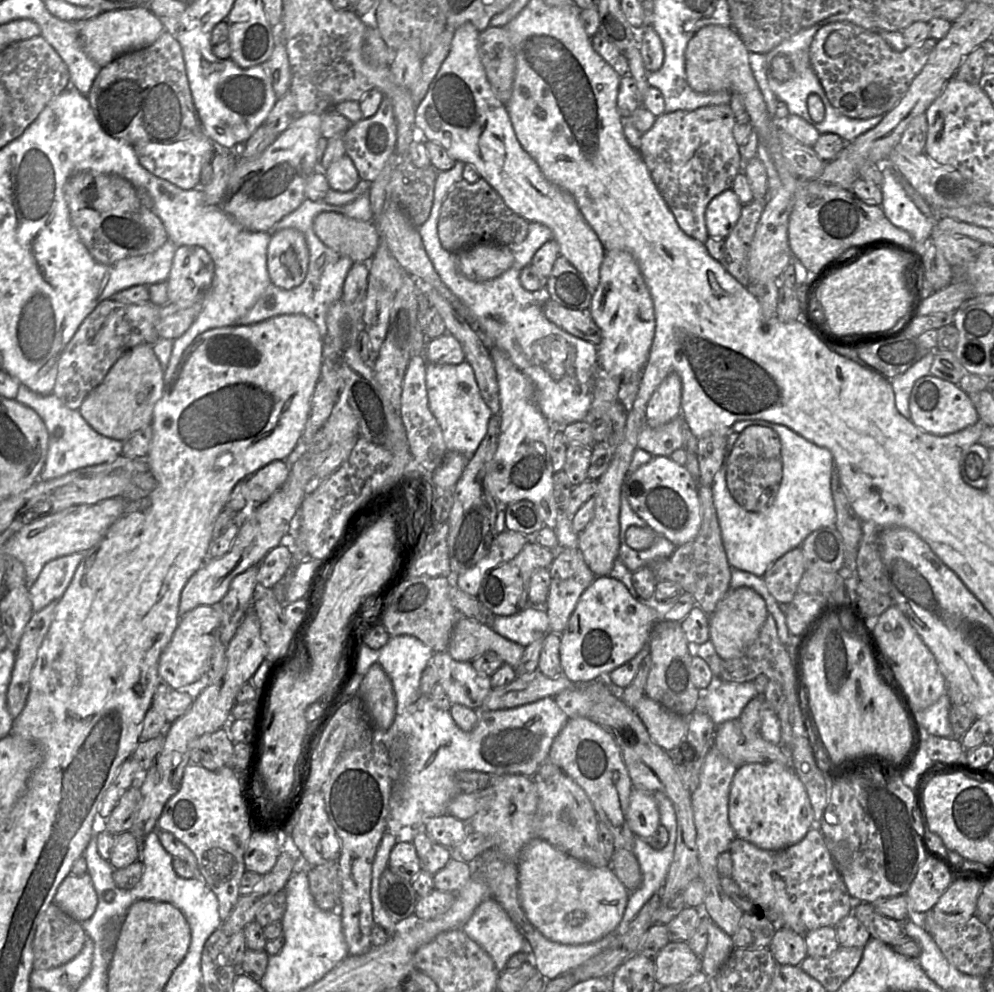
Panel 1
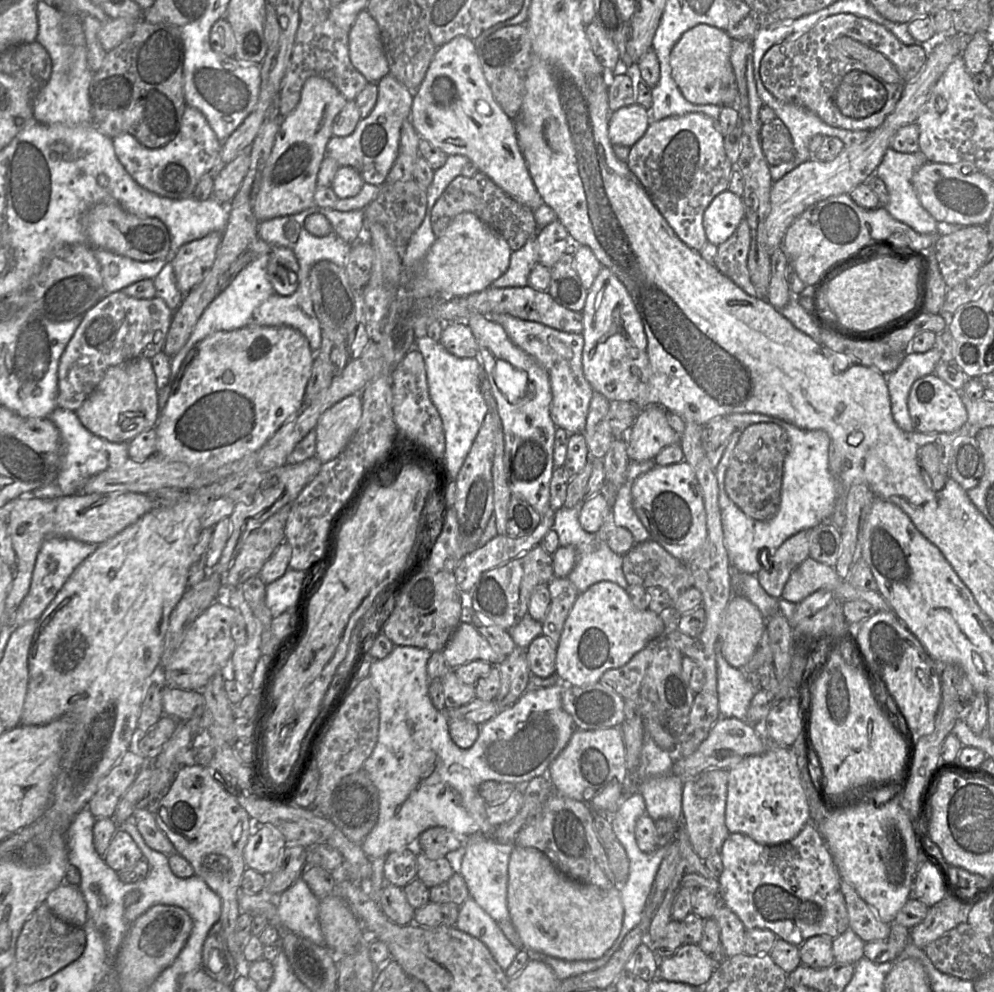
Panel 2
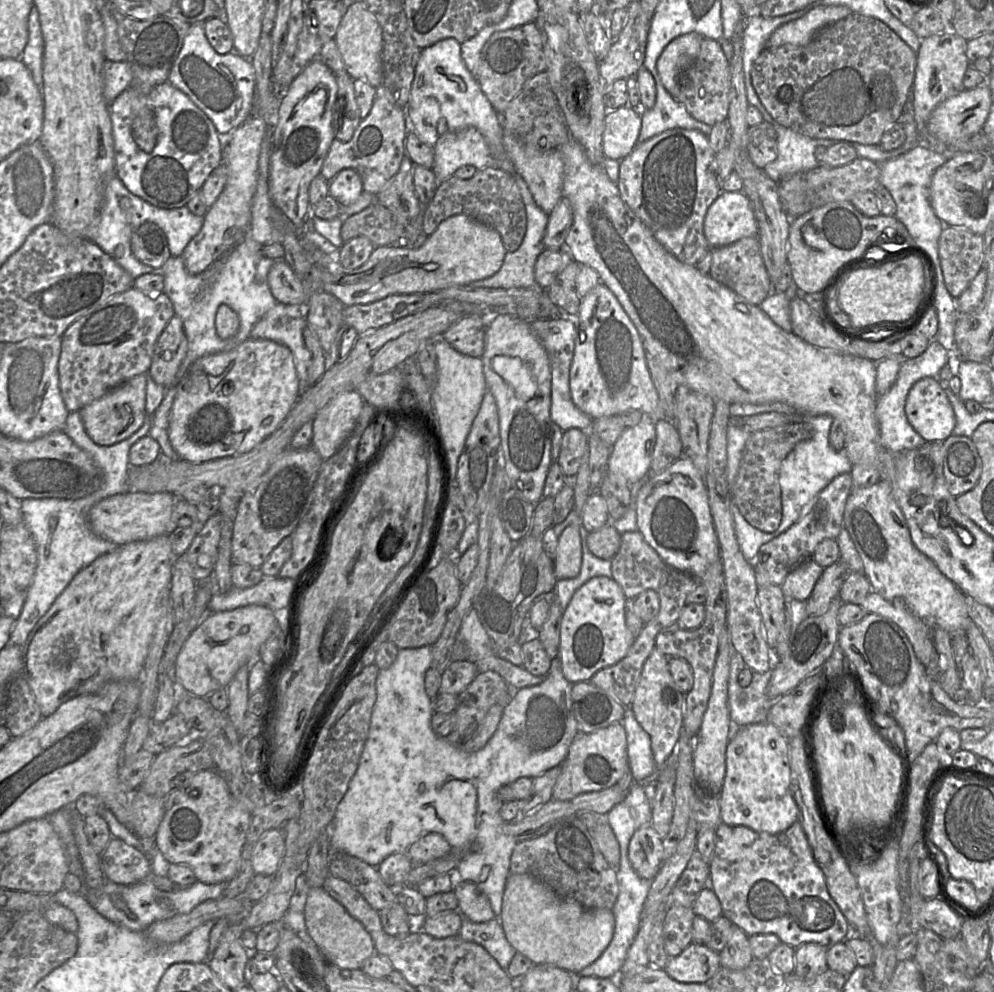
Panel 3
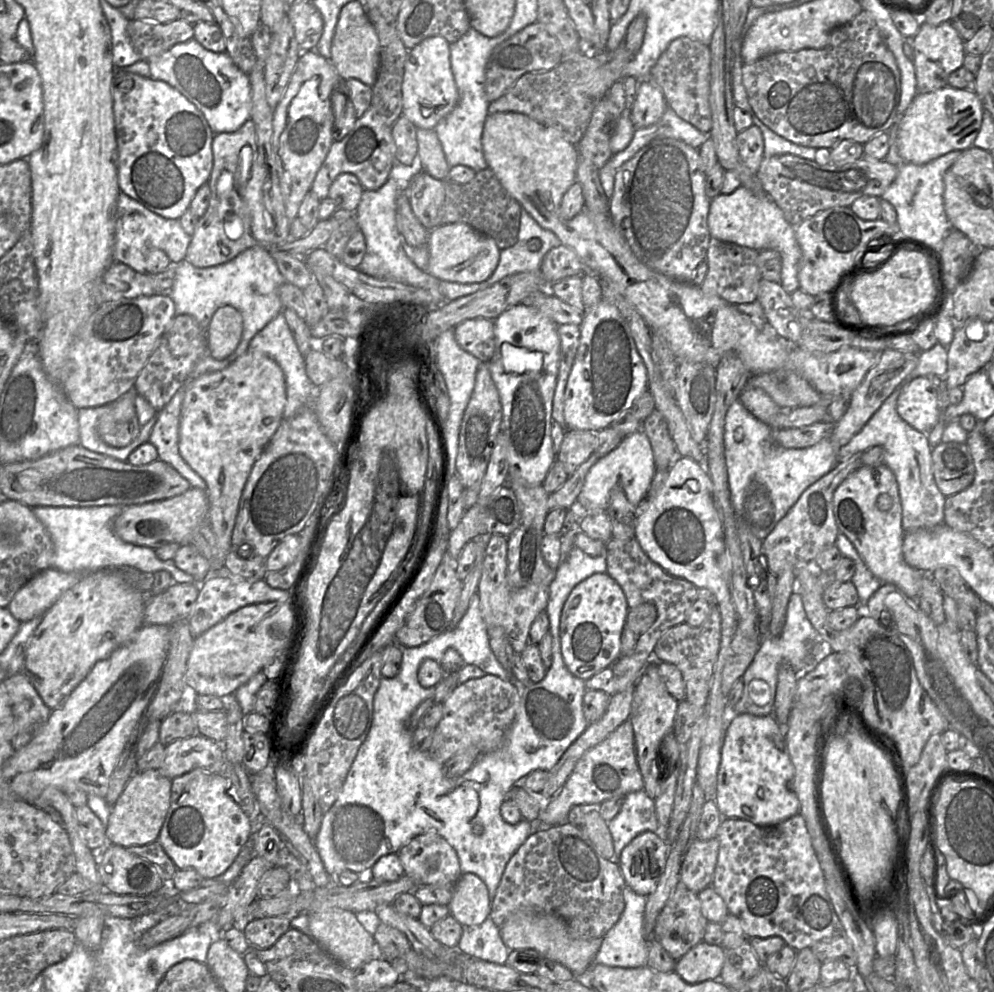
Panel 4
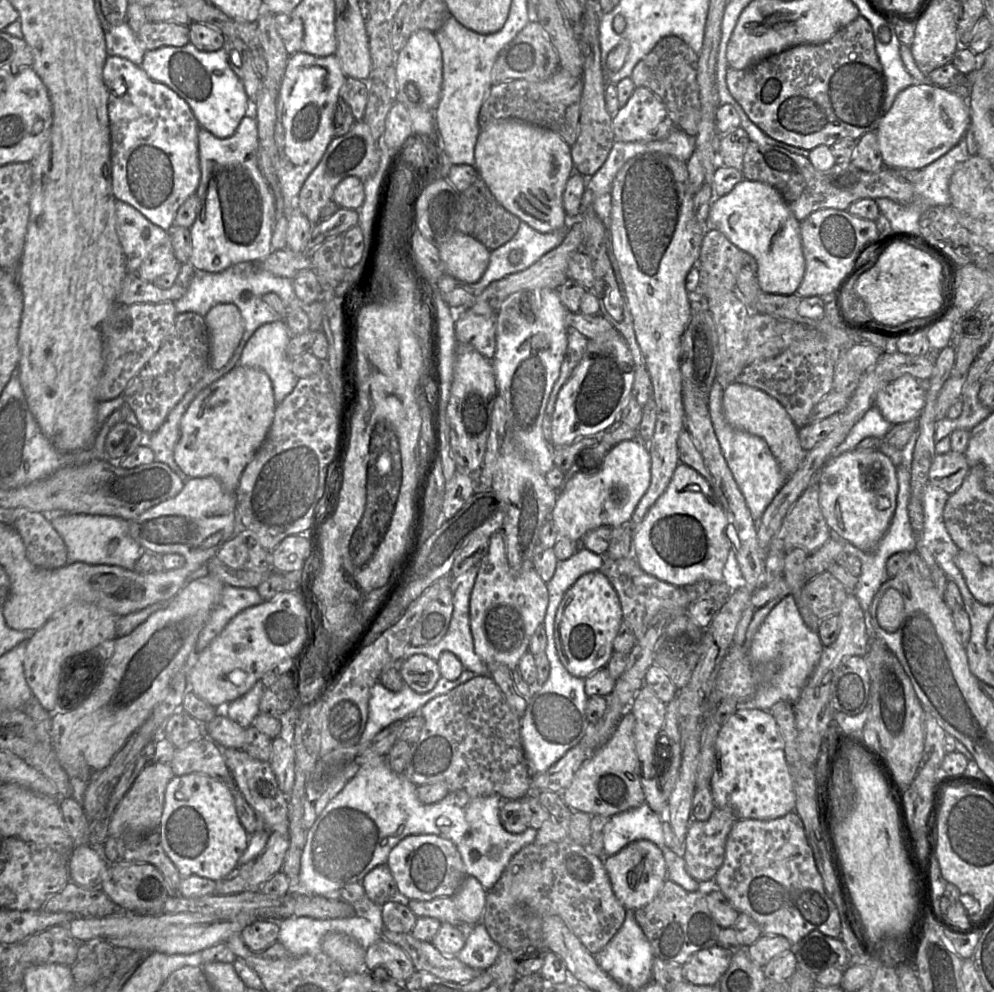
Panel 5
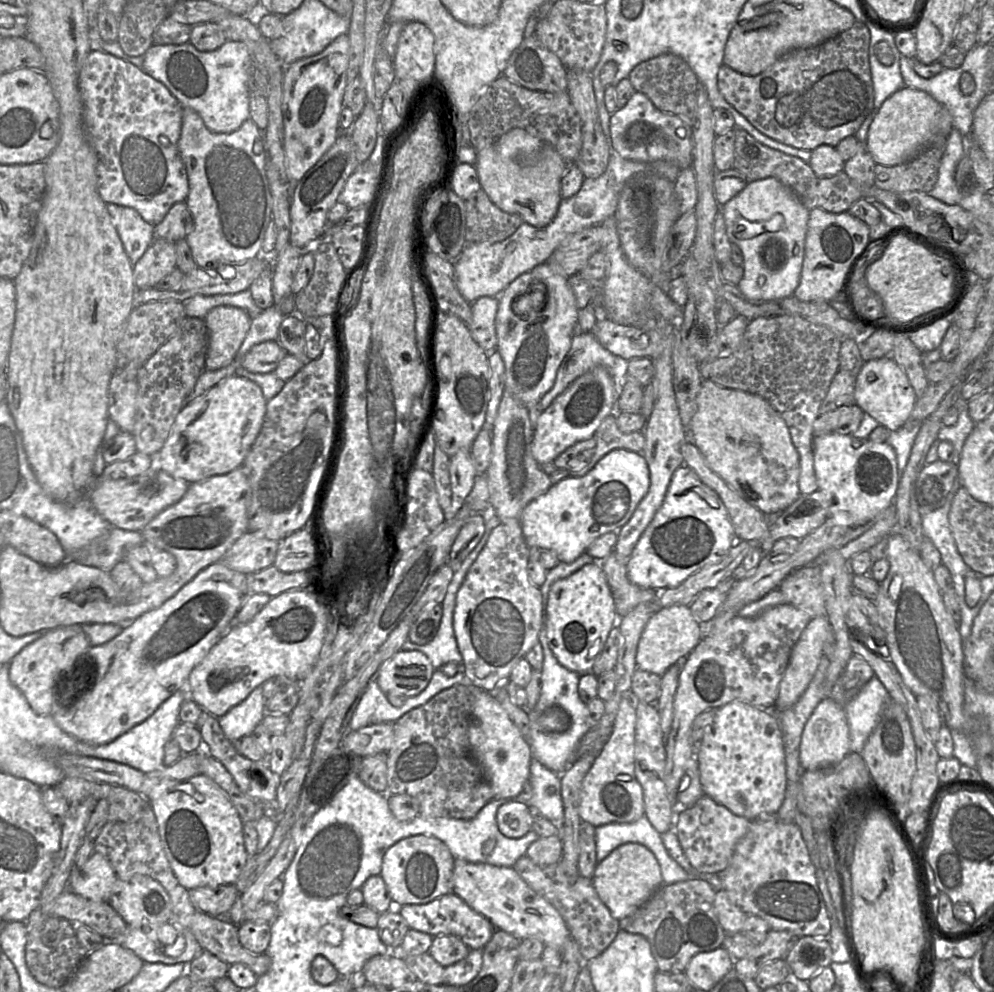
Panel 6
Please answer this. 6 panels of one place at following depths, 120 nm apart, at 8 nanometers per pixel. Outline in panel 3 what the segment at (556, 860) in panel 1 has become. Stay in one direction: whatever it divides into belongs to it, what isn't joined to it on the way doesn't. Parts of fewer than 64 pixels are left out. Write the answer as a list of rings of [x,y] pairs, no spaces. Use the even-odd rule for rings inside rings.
[[[528,873],[508,875],[499,923],[508,943],[516,952],[527,957],[534,965],[550,964],[571,974],[578,974],[603,954],[613,938],[615,929],[612,910],[587,909],[575,899],[557,894],[543,881]]]

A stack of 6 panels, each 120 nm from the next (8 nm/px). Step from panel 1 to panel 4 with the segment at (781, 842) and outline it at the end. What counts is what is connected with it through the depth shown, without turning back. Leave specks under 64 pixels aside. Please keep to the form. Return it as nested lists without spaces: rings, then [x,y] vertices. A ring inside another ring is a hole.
[[[773,714],[729,715],[721,749],[715,803],[723,818],[738,818],[766,827],[799,813],[799,800],[792,790],[794,767],[785,739],[785,729]]]

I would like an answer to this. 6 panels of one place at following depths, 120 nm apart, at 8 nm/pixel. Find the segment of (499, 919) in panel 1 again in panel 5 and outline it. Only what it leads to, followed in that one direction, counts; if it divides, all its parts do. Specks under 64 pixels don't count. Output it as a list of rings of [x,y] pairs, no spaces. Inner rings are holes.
[[[480,921],[472,926],[457,958],[471,968],[484,971],[496,960],[500,946],[494,942]]]

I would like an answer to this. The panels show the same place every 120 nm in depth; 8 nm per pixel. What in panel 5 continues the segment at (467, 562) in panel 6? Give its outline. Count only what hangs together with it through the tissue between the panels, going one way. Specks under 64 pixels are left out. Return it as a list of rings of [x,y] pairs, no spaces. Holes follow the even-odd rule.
[[[479,565],[468,569],[464,574],[454,578],[453,592],[453,612],[449,628],[444,637],[435,645],[430,646],[412,646],[409,644],[403,652],[401,661],[408,659],[415,654],[423,654],[438,662],[443,651],[454,653],[461,661],[465,670],[470,670],[476,675],[488,675],[489,667],[479,658],[474,651],[473,636],[470,628],[470,596],[478,573]]]

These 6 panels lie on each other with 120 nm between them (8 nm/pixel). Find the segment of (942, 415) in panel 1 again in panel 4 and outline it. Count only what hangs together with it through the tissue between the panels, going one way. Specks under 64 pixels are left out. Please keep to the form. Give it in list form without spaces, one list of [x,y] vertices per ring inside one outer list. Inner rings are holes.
[[[919,376],[904,383],[896,409],[911,427],[922,433],[929,433],[941,419],[937,387],[931,378]]]

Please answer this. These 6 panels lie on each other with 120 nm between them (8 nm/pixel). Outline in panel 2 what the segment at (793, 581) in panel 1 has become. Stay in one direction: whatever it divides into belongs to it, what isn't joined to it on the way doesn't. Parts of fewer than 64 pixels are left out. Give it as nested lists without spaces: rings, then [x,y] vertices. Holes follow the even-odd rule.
[[[802,530],[789,537],[776,550],[761,551],[759,558],[762,568],[756,577],[770,596],[780,599],[793,570],[809,557],[810,532]]]

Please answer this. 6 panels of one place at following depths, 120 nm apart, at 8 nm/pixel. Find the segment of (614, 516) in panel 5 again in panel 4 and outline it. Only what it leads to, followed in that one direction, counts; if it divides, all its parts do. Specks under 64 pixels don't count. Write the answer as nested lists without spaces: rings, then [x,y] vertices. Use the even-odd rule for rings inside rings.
[[[642,428],[624,437],[610,453],[601,457],[588,471],[583,488],[576,501],[586,511],[607,511],[614,491],[622,490],[633,506],[638,506],[648,496],[656,473],[651,443]]]

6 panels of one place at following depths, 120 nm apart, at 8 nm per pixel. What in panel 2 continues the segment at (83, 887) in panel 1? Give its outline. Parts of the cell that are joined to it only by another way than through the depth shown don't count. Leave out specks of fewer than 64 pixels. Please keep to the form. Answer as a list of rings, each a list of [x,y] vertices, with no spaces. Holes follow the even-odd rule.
[[[63,883],[47,897],[45,904],[64,922],[83,927],[87,920],[87,903],[79,887]]]

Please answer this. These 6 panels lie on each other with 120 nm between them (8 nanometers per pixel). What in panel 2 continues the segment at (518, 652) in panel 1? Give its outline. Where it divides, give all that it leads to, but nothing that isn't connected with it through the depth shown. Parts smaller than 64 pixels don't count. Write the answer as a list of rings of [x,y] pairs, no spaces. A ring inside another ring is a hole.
[[[461,622],[443,649],[448,667],[455,669],[474,660],[491,665],[503,662],[505,656],[495,652],[489,642],[470,622]]]

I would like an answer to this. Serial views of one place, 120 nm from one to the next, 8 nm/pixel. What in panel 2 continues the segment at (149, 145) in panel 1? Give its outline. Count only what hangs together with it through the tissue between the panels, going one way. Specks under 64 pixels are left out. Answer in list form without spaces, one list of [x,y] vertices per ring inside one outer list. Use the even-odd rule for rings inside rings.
[[[187,105],[180,129],[168,144],[149,149],[133,135],[125,133],[113,138],[113,146],[117,159],[135,182],[159,196],[180,200],[192,197],[200,178],[212,170],[218,160],[222,142],[216,137],[205,116]]]

